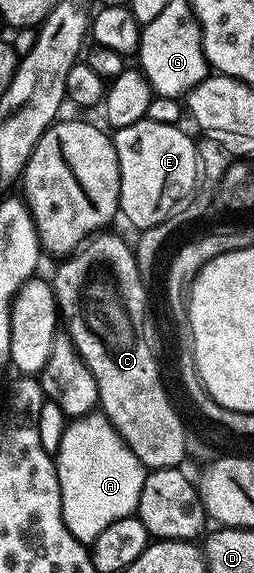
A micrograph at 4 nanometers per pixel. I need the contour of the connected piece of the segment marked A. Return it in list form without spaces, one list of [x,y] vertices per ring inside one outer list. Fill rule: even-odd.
[[[93,411],[68,423],[60,437],[60,450],[54,460],[58,487],[62,491],[62,519],[74,539],[90,543],[110,523],[135,514],[146,466],[130,451],[119,431],[103,412]]]

